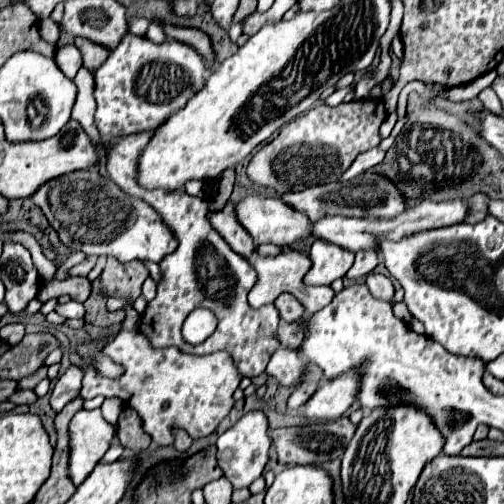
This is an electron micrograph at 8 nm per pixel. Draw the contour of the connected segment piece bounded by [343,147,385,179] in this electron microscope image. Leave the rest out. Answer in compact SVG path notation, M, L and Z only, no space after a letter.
M373 147L373 149L369 149L369 151L361 153L361 155L355 159L353 167L349 167L349 173L343 175L343 179L353 179L353 177L357 177L357 175L361 175L361 173L373 169L375 165L379 165L383 159L385 159L385 151L379 149L379 147Z

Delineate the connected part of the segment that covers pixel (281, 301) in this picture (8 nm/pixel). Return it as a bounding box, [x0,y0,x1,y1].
[275,293,305,321]

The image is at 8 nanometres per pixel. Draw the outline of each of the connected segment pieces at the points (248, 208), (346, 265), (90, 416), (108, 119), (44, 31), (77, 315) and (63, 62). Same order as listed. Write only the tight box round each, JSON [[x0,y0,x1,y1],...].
[[235,195,311,249],[305,239,355,285],[69,409,115,487],[95,33,205,139],[41,19,59,45],[55,301,85,319],[55,45,83,79]]

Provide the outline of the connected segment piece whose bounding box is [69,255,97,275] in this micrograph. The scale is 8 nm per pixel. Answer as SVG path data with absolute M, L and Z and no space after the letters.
M89 255L89 257L85 257L79 265L75 265L75 267L69 271L69 275L87 275L87 273L95 267L95 263L97 263L97 257L95 257L95 255Z

